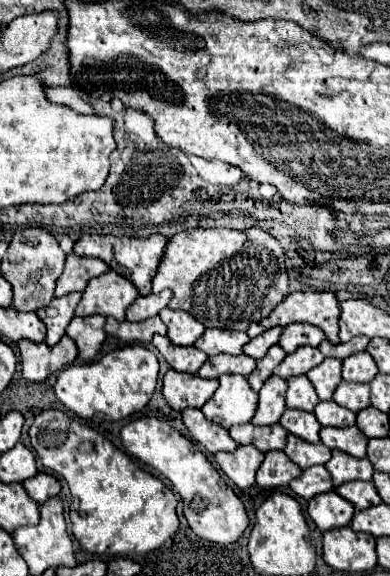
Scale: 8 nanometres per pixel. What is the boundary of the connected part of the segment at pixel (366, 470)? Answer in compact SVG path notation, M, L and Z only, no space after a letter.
M333 451L333 457L325 463L325 467L331 473L335 487L355 479L371 481L371 475L373 475L373 465L369 459L355 459L341 451Z

